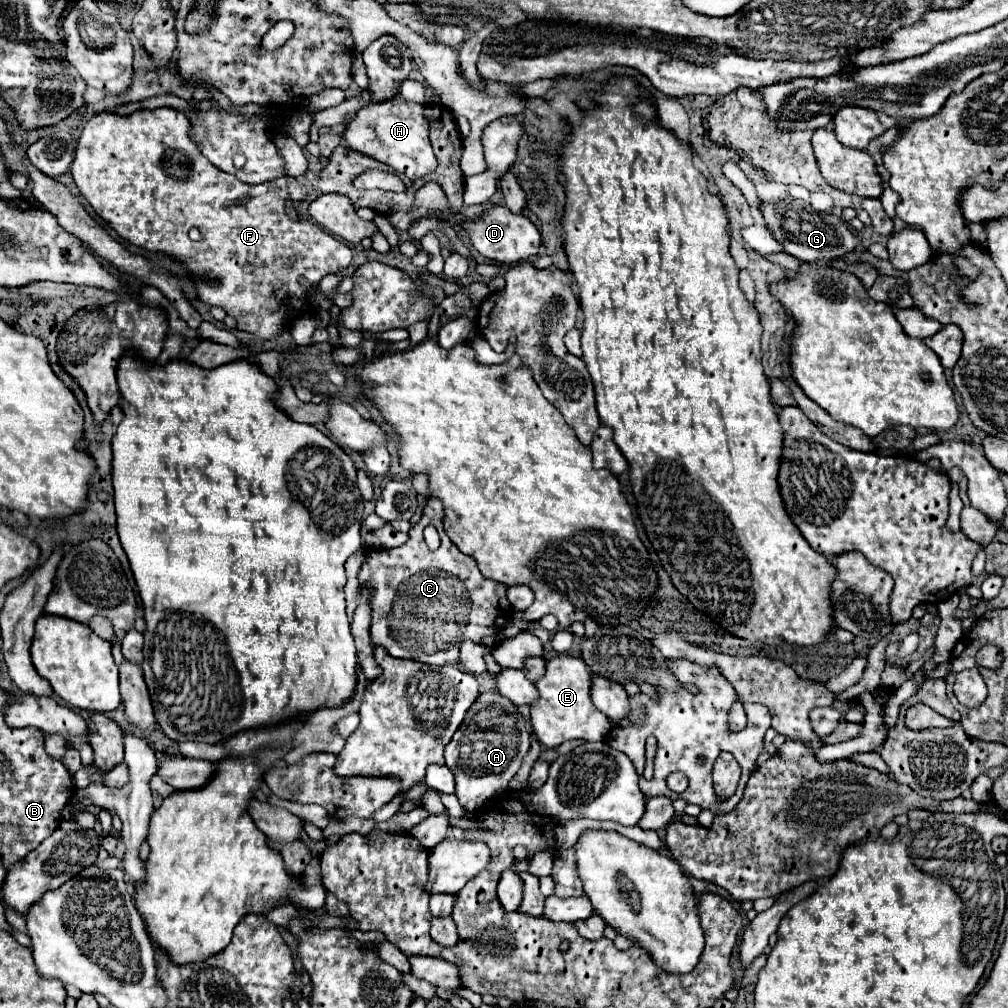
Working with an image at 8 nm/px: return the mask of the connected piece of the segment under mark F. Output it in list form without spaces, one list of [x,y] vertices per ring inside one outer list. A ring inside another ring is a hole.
[[[158,108],[158,110],[136,110],[134,114],[130,116],[118,116],[114,112],[100,112],[100,114],[94,114],[82,134],[80,134],[80,140],[78,140],[78,148],[76,148],[76,158],[72,162],[72,176],[74,176],[74,182],[76,186],[80,188],[80,194],[92,204],[92,208],[128,242],[136,244],[136,246],[144,246],[148,250],[160,250],[160,252],[166,252],[166,254],[172,254],[174,258],[178,260],[184,260],[184,264],[188,266],[188,272],[194,274],[196,278],[196,290],[198,290],[198,296],[200,300],[204,300],[206,304],[210,306],[220,306],[226,310],[226,314],[234,316],[238,320],[238,328],[240,330],[248,330],[252,332],[254,336],[258,338],[272,338],[276,336],[282,328],[286,328],[286,320],[292,320],[296,316],[300,316],[302,312],[308,310],[306,306],[306,294],[308,294],[308,288],[302,286],[298,282],[300,276],[306,276],[310,286],[316,286],[326,274],[332,274],[332,272],[338,272],[338,270],[344,270],[350,260],[352,260],[352,250],[336,240],[334,236],[326,234],[322,228],[318,228],[316,224],[310,224],[306,218],[302,218],[300,222],[294,222],[288,218],[286,214],[286,206],[284,202],[288,198],[292,198],[296,202],[296,208],[300,204],[300,200],[304,200],[306,196],[306,188],[296,180],[296,178],[290,178],[290,176],[282,176],[278,180],[272,180],[272,182],[264,182],[264,184],[246,184],[246,182],[240,182],[236,176],[232,174],[226,174],[224,170],[216,168],[214,164],[210,164],[204,154],[200,152],[200,148],[196,146],[196,142],[192,140],[190,136],[190,130],[192,130],[192,124],[190,120],[178,112],[178,110],[172,110],[172,108]],[[192,226],[198,226],[200,232],[204,234],[204,240],[202,242],[192,242],[190,236],[188,236],[188,230]]]

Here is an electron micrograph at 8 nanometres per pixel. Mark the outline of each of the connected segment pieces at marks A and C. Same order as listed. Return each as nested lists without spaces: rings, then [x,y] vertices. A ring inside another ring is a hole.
[[[482,692],[476,698],[476,706],[468,710],[468,718],[456,730],[452,742],[446,746],[446,766],[456,780],[456,796],[460,798],[466,816],[474,814],[500,792],[508,790],[508,782],[520,770],[526,752],[530,750],[530,732],[526,730],[524,716],[508,698],[496,692]]]
[[[428,498],[422,518],[412,526],[410,538],[406,544],[390,550],[370,550],[366,552],[366,560],[362,564],[362,570],[358,574],[360,582],[372,582],[374,588],[374,600],[372,600],[372,642],[376,646],[384,646],[388,654],[394,658],[408,658],[418,660],[422,664],[430,666],[456,666],[460,644],[466,640],[472,640],[476,644],[482,644],[482,638],[496,636],[500,628],[506,626],[510,616],[514,616],[512,606],[506,600],[506,584],[494,582],[478,570],[476,562],[456,550],[452,540],[446,536],[442,528],[444,520],[444,504],[440,504],[438,498]],[[424,526],[436,526],[442,538],[442,546],[432,552],[426,548],[426,542],[422,538]],[[500,598],[504,598],[504,626],[496,626],[496,620],[500,616]]]

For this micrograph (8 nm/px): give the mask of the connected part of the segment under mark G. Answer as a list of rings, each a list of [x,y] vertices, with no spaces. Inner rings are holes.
[[[784,200],[778,204],[762,204],[762,214],[774,232],[774,238],[784,244],[784,252],[804,260],[804,262],[830,262],[846,252],[852,252],[858,238],[850,226],[834,214],[824,214],[812,210],[810,204],[802,200]]]

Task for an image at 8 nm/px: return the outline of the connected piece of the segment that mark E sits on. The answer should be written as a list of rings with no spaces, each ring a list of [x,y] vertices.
[[[558,654],[556,658],[548,660],[546,676],[540,678],[540,682],[536,682],[536,688],[540,692],[540,698],[532,704],[530,716],[532,716],[534,732],[546,748],[554,748],[574,738],[604,740],[604,736],[610,732],[608,716],[602,714],[592,704],[590,698],[592,672],[588,672],[588,666],[582,658],[570,654]]]

